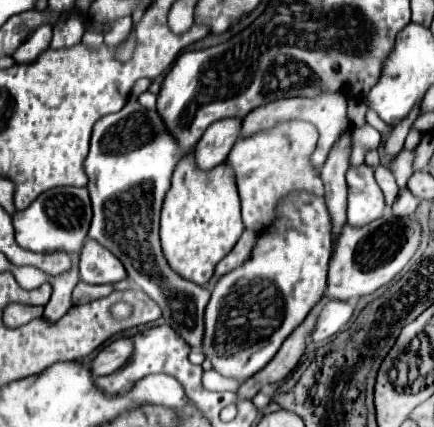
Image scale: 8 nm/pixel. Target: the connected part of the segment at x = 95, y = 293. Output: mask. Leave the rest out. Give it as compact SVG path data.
M83 281L77 283L75 291L73 291L73 303L79 305L79 303L89 303L93 299L101 299L101 297L107 297L109 293L113 291L111 285L87 285Z

